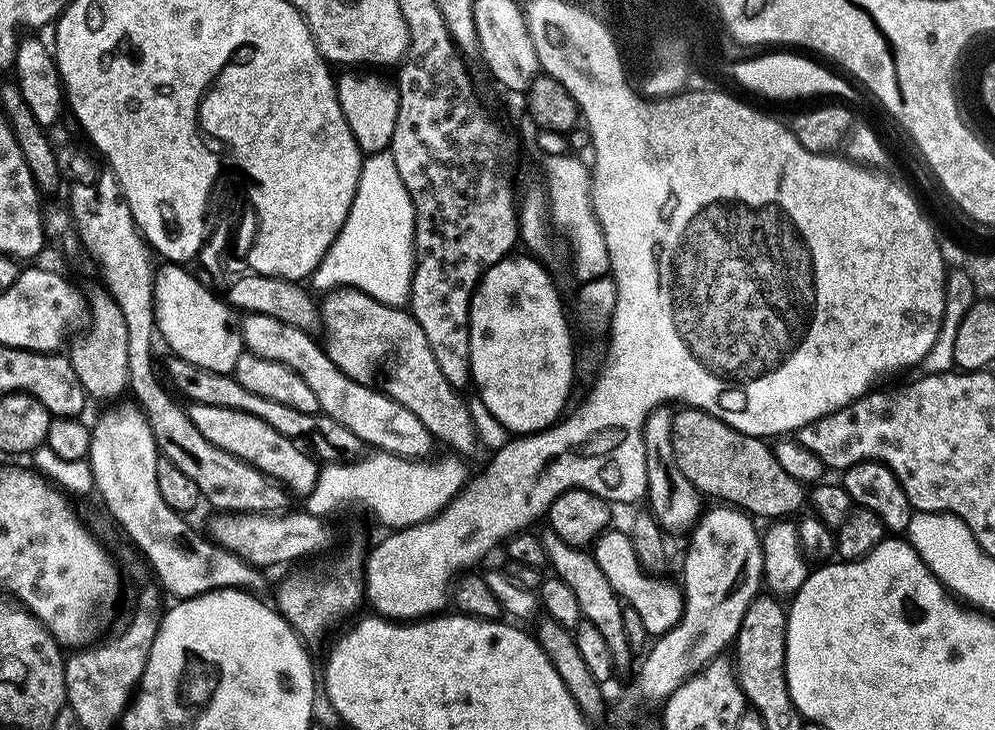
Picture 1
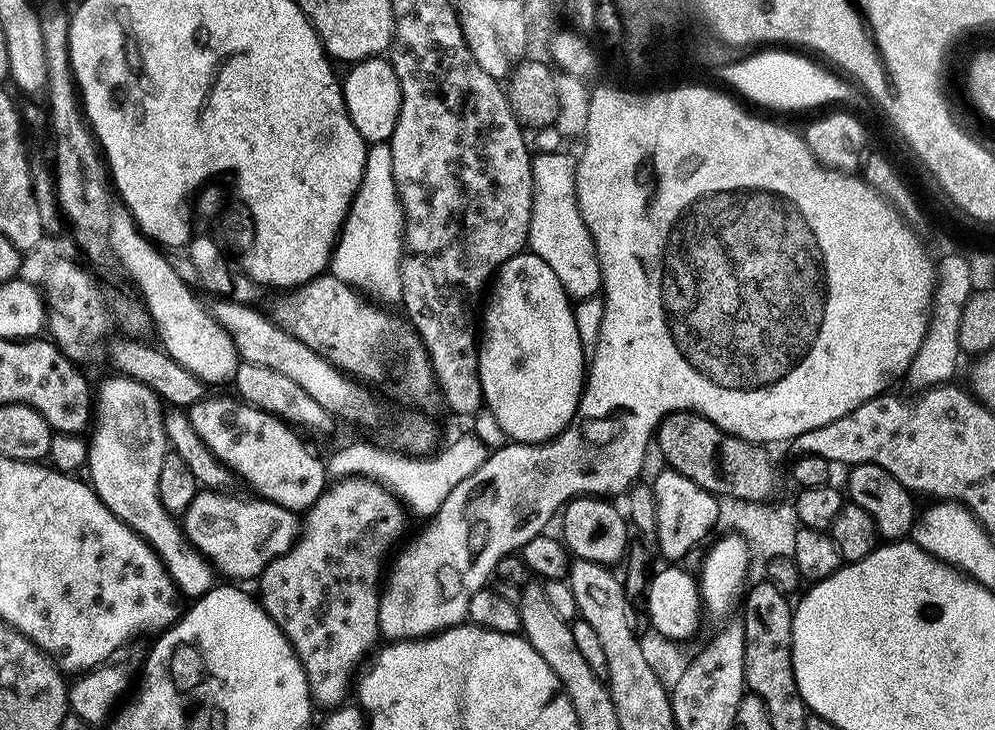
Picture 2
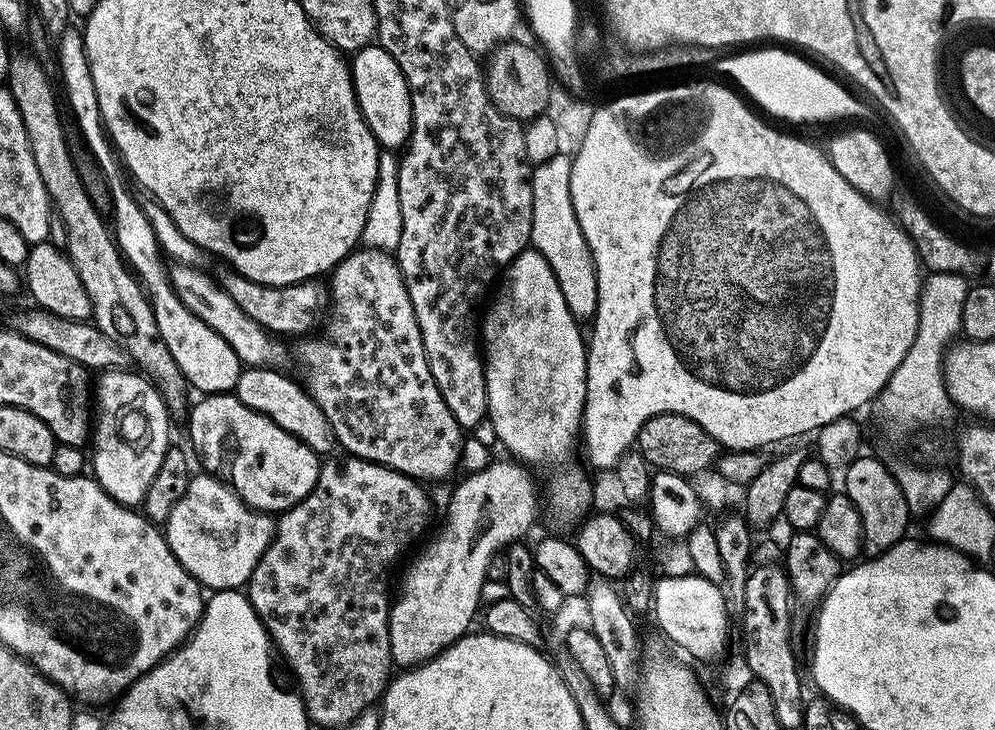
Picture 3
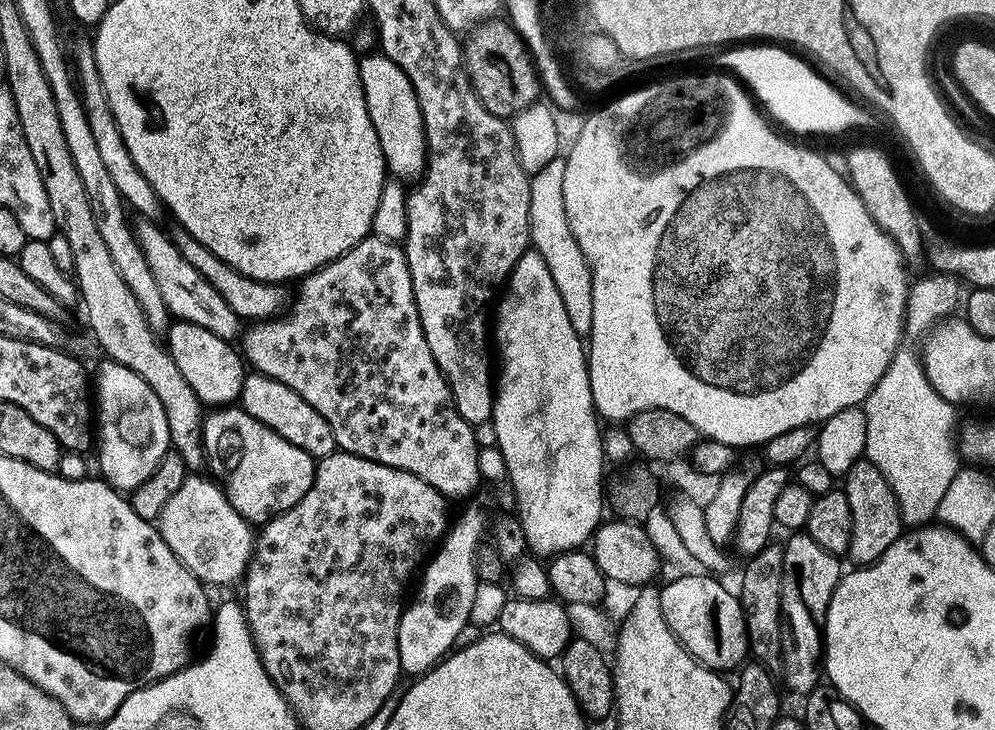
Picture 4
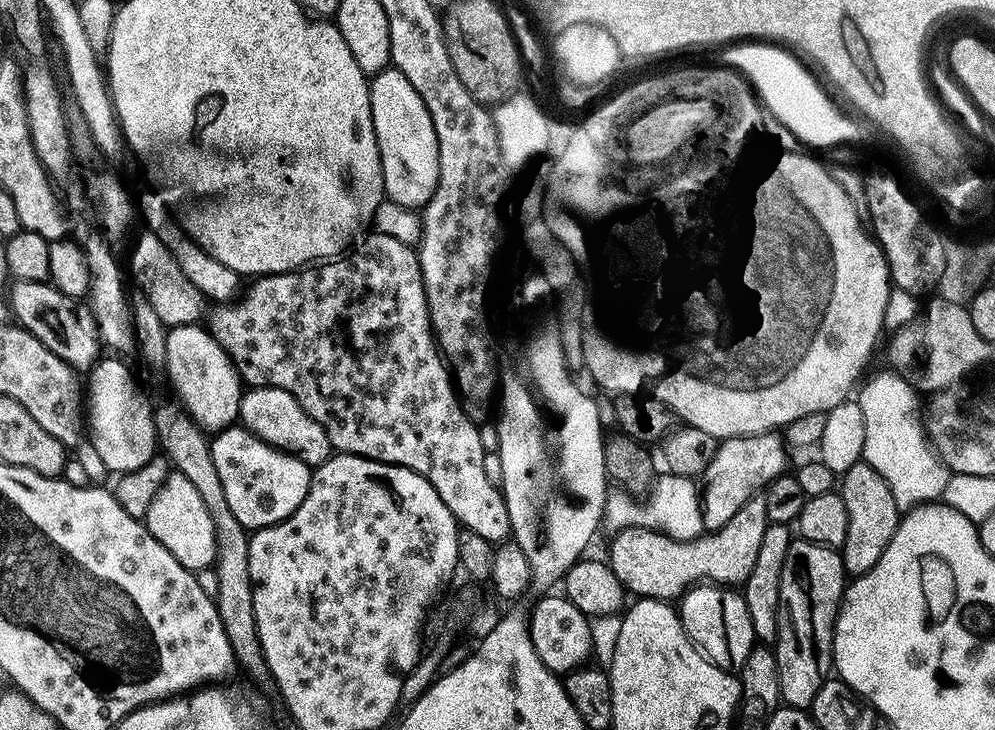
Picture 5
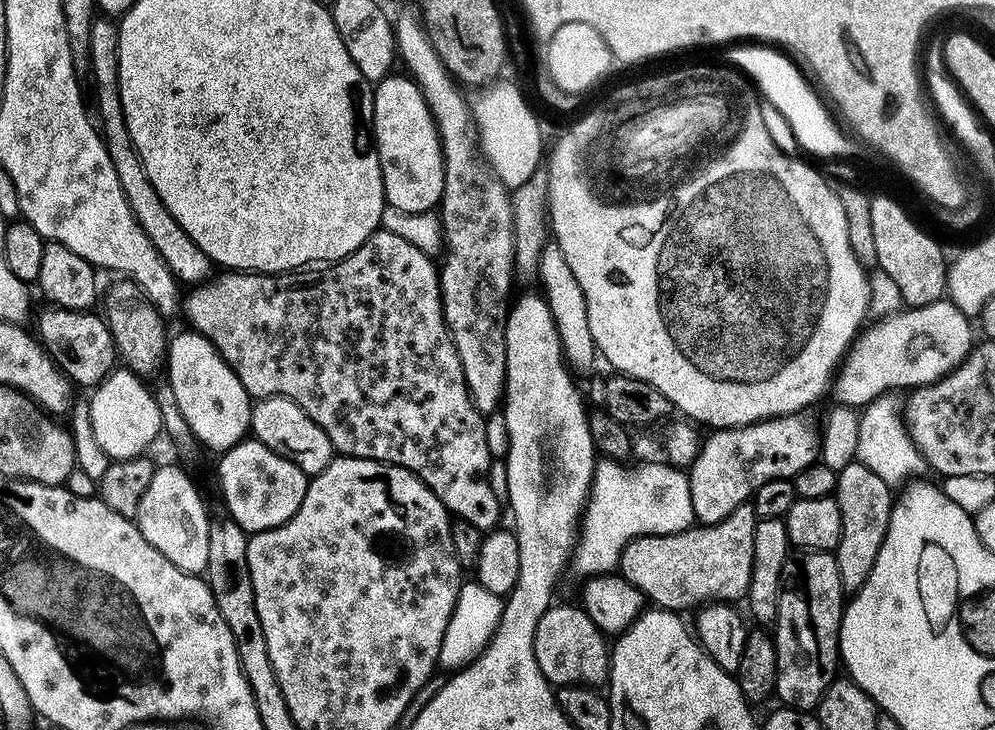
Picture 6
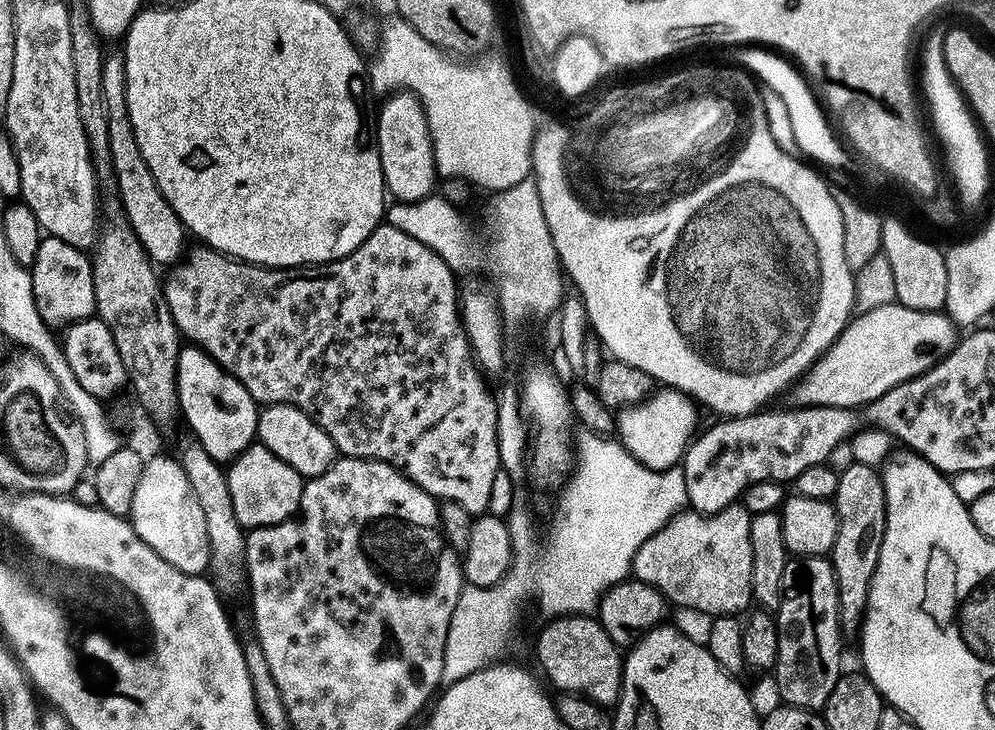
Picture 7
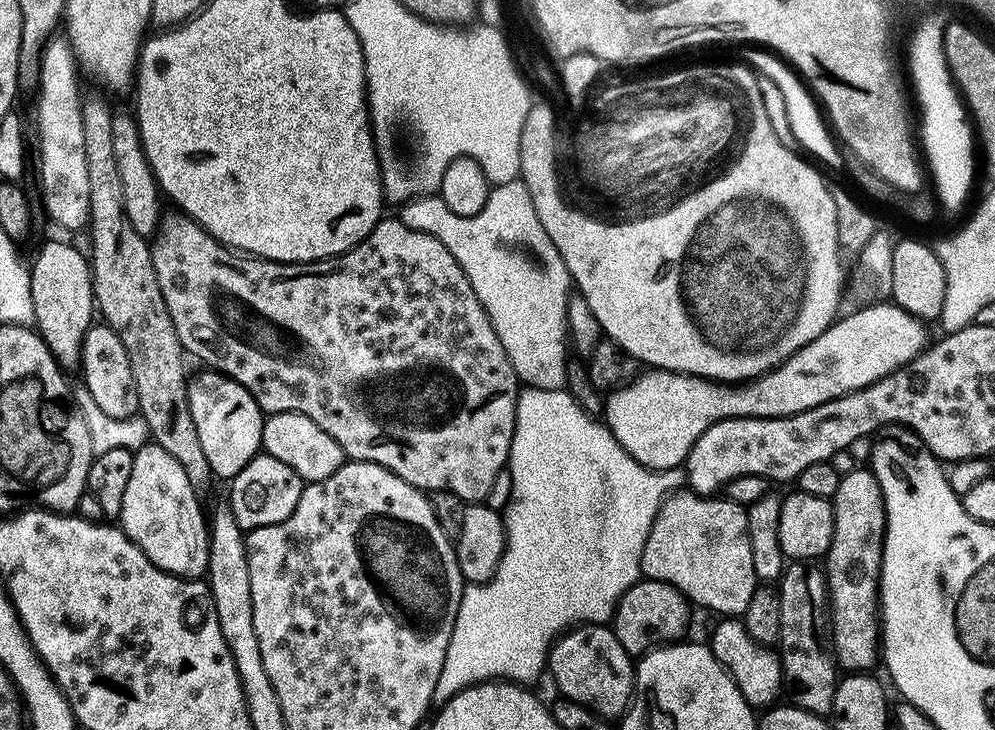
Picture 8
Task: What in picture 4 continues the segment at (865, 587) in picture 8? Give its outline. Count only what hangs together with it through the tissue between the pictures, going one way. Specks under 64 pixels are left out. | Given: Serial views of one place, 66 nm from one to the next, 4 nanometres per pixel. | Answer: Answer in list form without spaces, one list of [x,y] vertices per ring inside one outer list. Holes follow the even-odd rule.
[[[861,458],[850,466],[847,475],[843,477],[842,490],[846,498],[850,498],[850,514],[854,514],[854,530],[847,559],[853,560],[851,563],[856,566],[873,564],[902,535],[900,507],[894,498],[894,490],[890,490],[886,478],[882,478],[882,470],[878,470],[878,466],[874,466],[866,458]]]

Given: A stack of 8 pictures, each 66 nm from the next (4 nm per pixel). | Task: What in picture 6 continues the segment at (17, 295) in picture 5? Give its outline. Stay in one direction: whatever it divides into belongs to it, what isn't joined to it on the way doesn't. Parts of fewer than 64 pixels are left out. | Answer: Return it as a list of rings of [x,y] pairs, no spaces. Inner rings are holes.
[[[55,306],[44,307],[48,308],[41,310],[35,331],[40,343],[44,345],[45,352],[55,360],[73,385],[80,387],[81,384],[82,387],[88,388],[87,390],[95,389],[118,364],[114,338],[105,317],[100,314],[95,316],[95,311],[92,310],[79,312]]]

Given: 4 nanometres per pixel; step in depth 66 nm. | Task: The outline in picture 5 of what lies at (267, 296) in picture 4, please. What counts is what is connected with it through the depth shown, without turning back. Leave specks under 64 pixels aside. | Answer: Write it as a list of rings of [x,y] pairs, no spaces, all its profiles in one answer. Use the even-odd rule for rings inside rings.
[[[151,191],[142,193],[140,200],[138,196],[139,219],[155,234],[158,242],[162,242],[162,246],[166,246],[166,250],[174,254],[174,262],[178,262],[182,274],[186,274],[186,279],[203,294],[205,301],[215,302],[217,305],[233,303],[242,292],[240,273],[230,270],[230,266],[222,266],[218,258],[211,256],[176,219],[167,202],[160,197],[159,191]]]

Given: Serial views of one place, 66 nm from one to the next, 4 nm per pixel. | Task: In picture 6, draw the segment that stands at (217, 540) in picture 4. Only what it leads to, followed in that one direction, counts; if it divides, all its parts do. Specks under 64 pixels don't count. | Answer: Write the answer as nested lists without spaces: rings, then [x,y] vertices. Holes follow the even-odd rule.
[[[168,464],[157,467],[142,502],[138,502],[138,514],[134,523],[140,527],[142,538],[158,550],[174,566],[184,572],[200,574],[208,567],[208,517],[209,509],[204,509],[204,500],[196,489],[197,481],[180,466]]]

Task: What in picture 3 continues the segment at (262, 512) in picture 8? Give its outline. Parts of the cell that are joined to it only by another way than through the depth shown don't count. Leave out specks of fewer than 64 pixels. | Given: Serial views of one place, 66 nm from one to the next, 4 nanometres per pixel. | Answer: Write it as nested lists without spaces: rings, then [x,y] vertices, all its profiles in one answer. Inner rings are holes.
[[[204,394],[200,401],[191,405],[186,417],[188,436],[192,439],[191,451],[196,451],[195,459],[204,463],[203,471],[227,482],[237,494],[256,512],[279,514],[287,512],[302,498],[306,498],[314,490],[318,482],[318,474],[322,463],[321,457],[310,446],[306,446],[294,434],[282,430],[266,414],[258,414],[250,410],[235,394]]]

